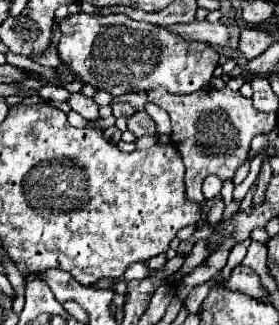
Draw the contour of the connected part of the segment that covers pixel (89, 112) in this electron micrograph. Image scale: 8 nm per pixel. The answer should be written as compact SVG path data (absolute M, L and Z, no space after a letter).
M71 94L69 100L67 100L67 104L69 104L71 110L79 112L83 118L89 118L89 120L99 118L99 112L97 112L99 106L97 106L97 102L93 102L91 98L87 98L83 94Z

